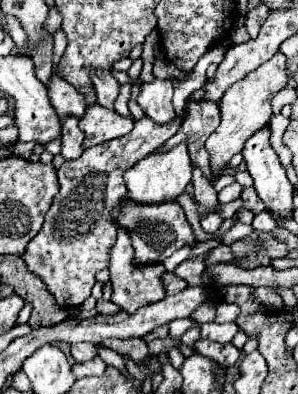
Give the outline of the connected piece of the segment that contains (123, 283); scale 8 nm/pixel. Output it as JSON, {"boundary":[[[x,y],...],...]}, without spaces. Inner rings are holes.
{"boundary":[[[114,221],[116,229],[118,229],[118,241],[116,245],[110,249],[110,275],[112,275],[112,303],[120,305],[126,313],[134,313],[138,311],[138,307],[144,307],[146,303],[156,303],[162,301],[162,297],[166,297],[164,293],[164,283],[162,283],[162,275],[164,275],[164,265],[146,265],[146,267],[134,267],[132,259],[134,259],[134,249],[130,245],[130,237],[126,233],[126,229],[122,229],[116,221]]]}

